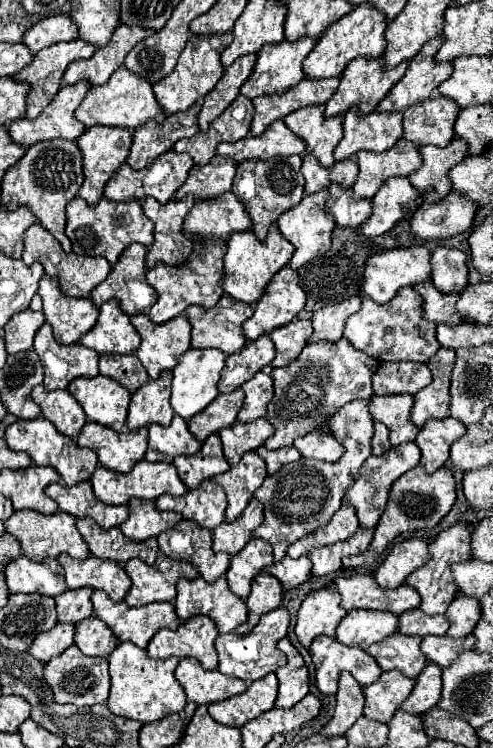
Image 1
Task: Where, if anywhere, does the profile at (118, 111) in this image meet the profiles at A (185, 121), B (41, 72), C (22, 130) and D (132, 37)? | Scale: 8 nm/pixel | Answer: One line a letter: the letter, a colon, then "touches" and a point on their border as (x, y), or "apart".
A: touches (150, 120)
B: apart
C: touches (77, 107)
D: touches (108, 78)

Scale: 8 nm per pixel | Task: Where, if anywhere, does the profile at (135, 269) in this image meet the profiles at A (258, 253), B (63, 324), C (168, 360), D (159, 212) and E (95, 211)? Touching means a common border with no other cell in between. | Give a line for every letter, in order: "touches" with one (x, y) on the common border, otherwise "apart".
A: apart
B: touches (93, 302)
C: touches (139, 313)
D: touches (144, 259)
E: touches (126, 248)

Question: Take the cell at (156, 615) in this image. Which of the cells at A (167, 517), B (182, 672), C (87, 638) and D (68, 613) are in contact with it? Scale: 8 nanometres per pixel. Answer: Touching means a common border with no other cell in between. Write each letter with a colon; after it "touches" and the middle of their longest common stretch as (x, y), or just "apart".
A: apart
B: apart
C: touches (107, 626)
D: touches (91, 602)

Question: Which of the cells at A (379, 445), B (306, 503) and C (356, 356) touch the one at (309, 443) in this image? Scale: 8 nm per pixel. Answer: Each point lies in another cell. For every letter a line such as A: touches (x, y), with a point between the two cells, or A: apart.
A: apart
B: touches (327, 461)
C: touches (302, 436)

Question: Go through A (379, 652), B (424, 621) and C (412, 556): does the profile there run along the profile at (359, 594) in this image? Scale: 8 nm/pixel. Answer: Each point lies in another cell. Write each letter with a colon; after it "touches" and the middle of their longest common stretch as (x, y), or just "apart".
A: apart
B: touches (408, 610)
C: touches (382, 586)

